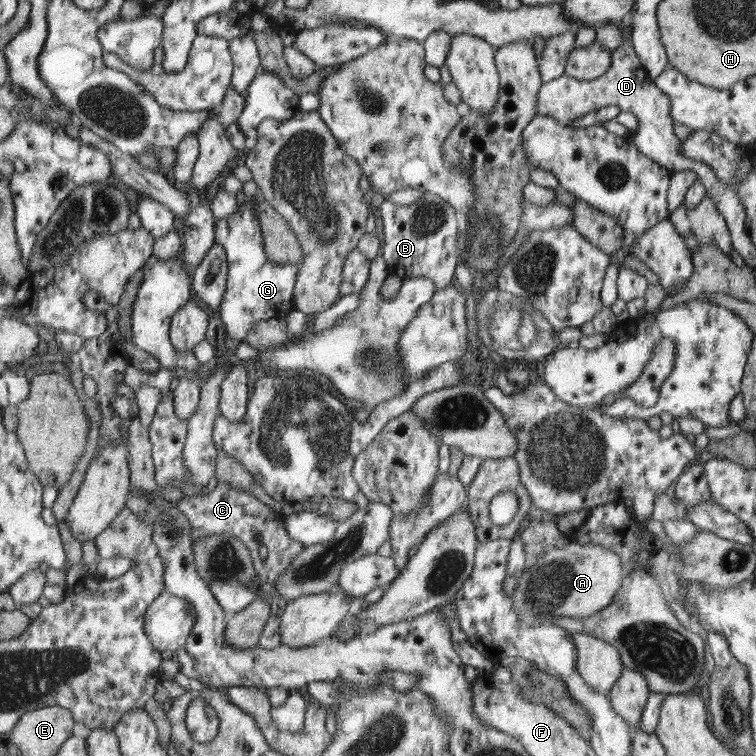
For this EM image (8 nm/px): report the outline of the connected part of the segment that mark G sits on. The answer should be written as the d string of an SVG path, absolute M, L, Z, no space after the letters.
M241 195L237 210L231 216L214 222L215 242L220 242L225 247L229 262L228 285L218 311L227 334L238 343L244 342L240 338L240 326L244 320L248 320L244 330L250 330L252 322L266 321L276 316L278 310L288 312L292 309L292 290L297 284L298 272L301 272L299 264L282 265L268 261L264 253L264 238L260 232L261 222L257 216L255 199L257 196Z

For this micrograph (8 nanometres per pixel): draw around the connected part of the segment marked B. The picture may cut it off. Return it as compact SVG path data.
M424 190L422 198L407 206L378 199L378 207L384 232L381 256L388 267L388 273L398 275L400 279L425 276L432 279L438 289L454 284L454 269L459 260L457 242L462 220L451 206L442 197Z

